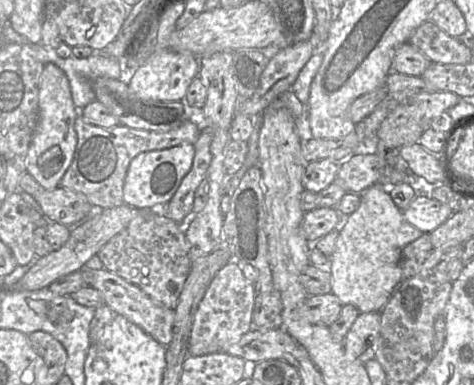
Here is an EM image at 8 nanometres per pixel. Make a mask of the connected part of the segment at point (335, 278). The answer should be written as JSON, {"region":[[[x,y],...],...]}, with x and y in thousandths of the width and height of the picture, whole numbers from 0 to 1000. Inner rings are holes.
{"region":[[[787,481],[766,496],[762,504],[762,525],[757,538],[730,566],[730,582],[715,603],[715,610],[709,623],[707,647],[696,670],[696,681],[692,686],[692,699],[698,706],[698,761],[709,766],[722,792],[738,790],[749,795],[759,813],[778,813],[778,810],[804,810],[810,795],[821,782],[825,766],[831,761],[840,740],[850,730],[850,709],[846,699],[846,652],[861,634],[873,629],[873,623],[884,621],[892,608],[907,605],[890,605],[886,597],[869,587],[850,561],[850,548],[846,548],[829,525],[821,499],[819,486],[810,486],[806,481]]]}

